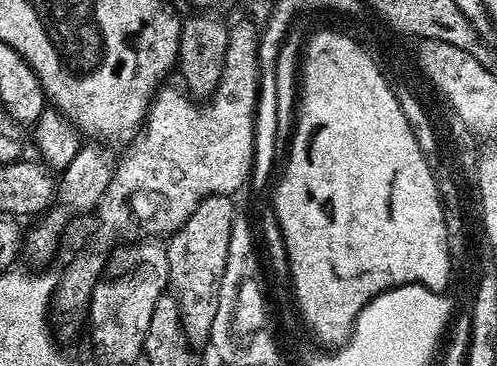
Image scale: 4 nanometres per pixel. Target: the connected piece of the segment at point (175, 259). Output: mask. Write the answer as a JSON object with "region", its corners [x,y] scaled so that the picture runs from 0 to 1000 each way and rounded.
{"region":[[[425,533],[412,538],[384,577],[376,609],[338,650],[332,683],[340,721],[340,776],[346,809],[364,842],[364,880],[390,945],[419,945],[427,883],[441,836],[441,811],[453,790],[451,743],[457,721],[457,680],[463,672],[467,604],[481,585],[469,563],[467,536]]]}

